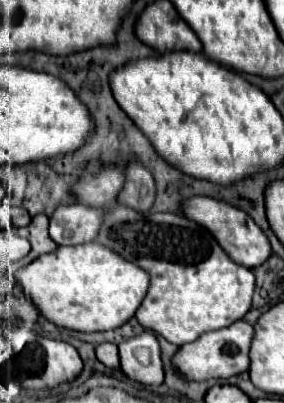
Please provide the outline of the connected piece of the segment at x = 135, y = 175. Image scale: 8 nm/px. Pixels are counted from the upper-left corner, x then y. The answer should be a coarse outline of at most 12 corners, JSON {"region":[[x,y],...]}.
{"region":[[136,161],[124,167],[118,201],[150,211],[156,199],[152,173]]}

